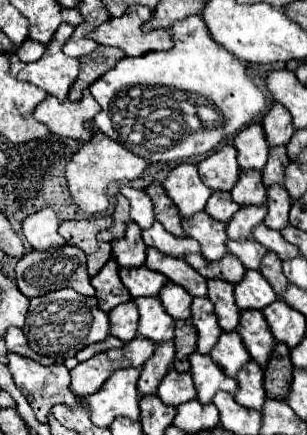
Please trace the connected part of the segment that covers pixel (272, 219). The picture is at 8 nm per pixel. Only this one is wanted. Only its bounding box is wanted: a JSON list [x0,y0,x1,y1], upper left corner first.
[265,186,291,230]

